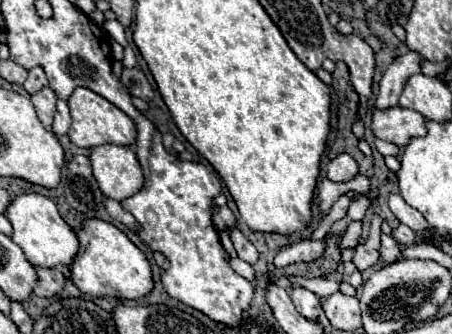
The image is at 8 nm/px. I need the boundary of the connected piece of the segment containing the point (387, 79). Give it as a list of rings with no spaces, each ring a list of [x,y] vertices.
[[[406,52],[398,58],[394,58],[394,62],[388,66],[388,70],[382,76],[380,82],[380,94],[376,98],[376,108],[392,108],[398,106],[398,96],[404,88],[404,82],[412,76],[412,74],[420,74],[422,72],[422,56],[418,52]]]

